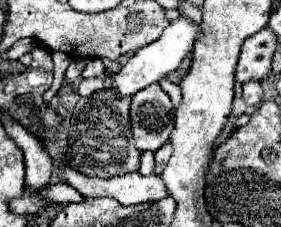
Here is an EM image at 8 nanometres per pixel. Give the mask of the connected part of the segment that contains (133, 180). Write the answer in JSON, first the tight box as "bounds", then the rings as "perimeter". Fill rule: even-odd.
{"bounds":[60,142,172,206],"perimeter":[[[166,142],[158,152],[156,152],[156,170],[150,176],[142,176],[140,172],[128,172],[124,176],[112,176],[112,178],[88,178],[72,168],[60,168],[60,174],[64,178],[64,182],[72,184],[84,198],[102,198],[102,196],[110,196],[114,200],[118,200],[122,206],[132,206],[132,204],[142,204],[142,202],[156,202],[162,200],[164,196],[168,196],[166,186],[160,178],[160,170],[162,166],[166,166],[168,158],[172,154],[172,146]]]}

